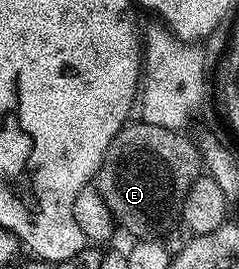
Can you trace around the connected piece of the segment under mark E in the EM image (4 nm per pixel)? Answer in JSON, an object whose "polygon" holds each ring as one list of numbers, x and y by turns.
{"polygon":[[132,120,116,133,110,148,106,148,106,156,98,168,94,182,101,194,113,223,120,226,136,240,152,240,180,218,180,208,196,181,202,177,201,152,197,143,187,138,187,133,170,128,162,128,158,124,150,124,143,120]]}

